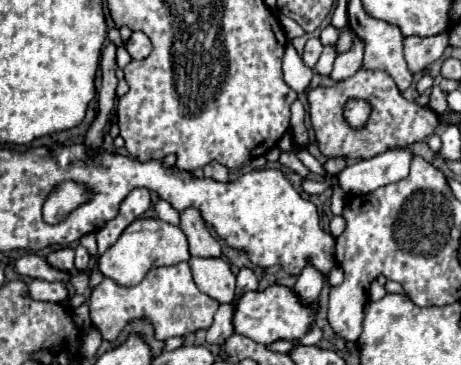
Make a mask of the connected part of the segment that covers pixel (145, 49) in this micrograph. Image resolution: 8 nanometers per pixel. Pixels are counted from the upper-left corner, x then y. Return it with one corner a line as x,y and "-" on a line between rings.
132,32
130,40
126,44
126,50
130,52
130,56
134,60
144,60
152,52
152,42
144,32

